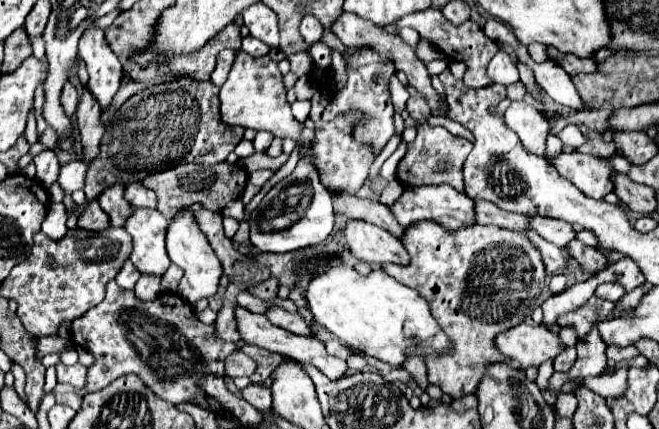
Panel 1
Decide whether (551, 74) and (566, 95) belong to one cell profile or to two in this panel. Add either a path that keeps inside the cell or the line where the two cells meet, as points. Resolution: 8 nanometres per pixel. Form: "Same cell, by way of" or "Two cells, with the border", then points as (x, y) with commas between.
Same cell, by way of (556, 85)

